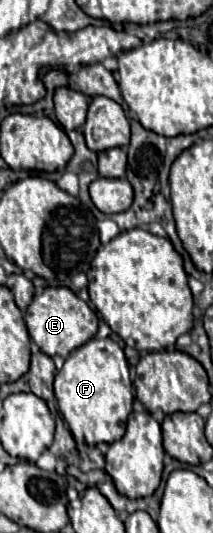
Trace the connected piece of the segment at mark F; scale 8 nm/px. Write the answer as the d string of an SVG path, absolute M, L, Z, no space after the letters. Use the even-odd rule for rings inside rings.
M92 338L76 348L56 374L54 392L58 408L74 438L84 438L86 444L112 444L124 436L126 418L132 412L134 390L124 350L112 338Z

